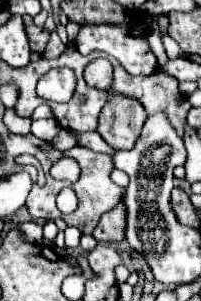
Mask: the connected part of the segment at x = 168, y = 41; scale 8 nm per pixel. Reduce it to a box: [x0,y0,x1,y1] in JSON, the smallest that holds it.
[161,34,185,60]

